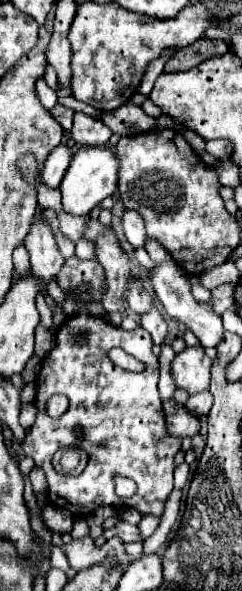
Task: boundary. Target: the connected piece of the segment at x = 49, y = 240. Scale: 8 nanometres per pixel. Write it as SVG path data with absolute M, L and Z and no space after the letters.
M41 216L39 222L35 222L25 238L25 246L31 256L31 268L35 276L43 276L43 282L47 284L63 266L65 258L61 256L57 248L55 234L51 226Z

